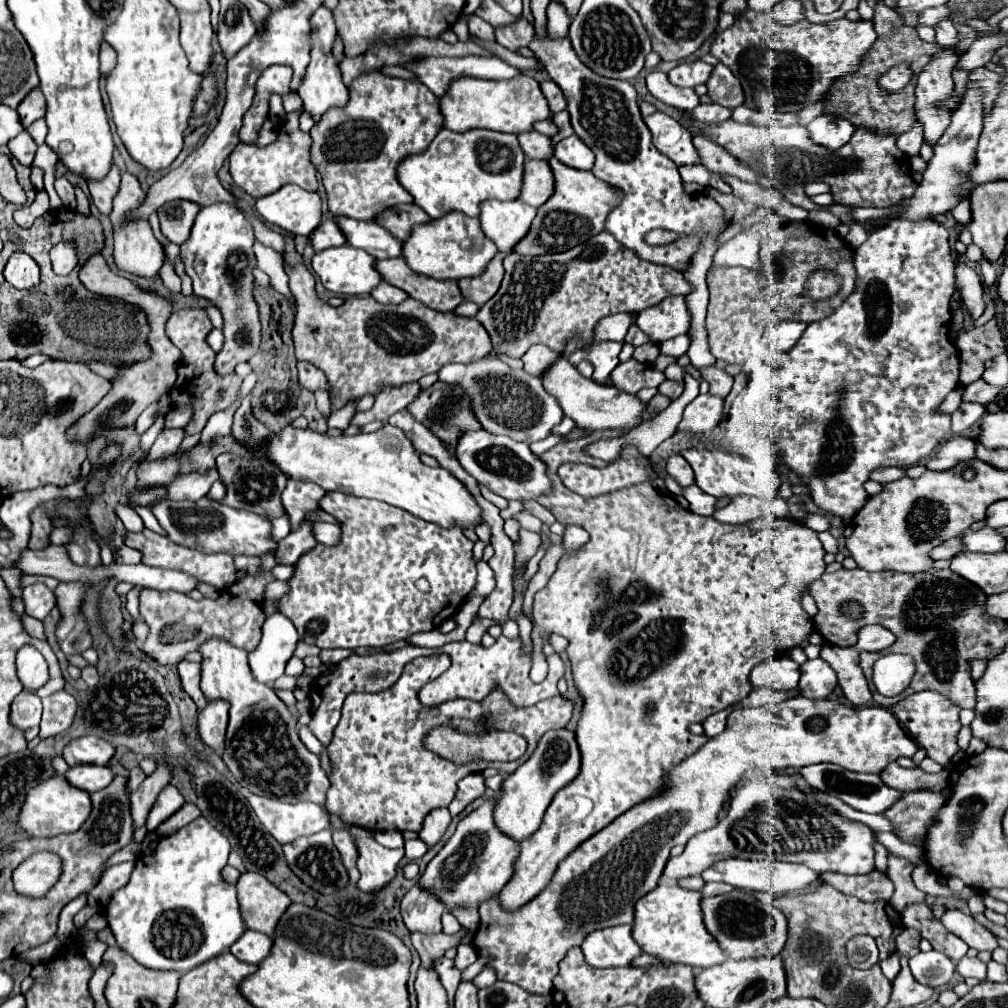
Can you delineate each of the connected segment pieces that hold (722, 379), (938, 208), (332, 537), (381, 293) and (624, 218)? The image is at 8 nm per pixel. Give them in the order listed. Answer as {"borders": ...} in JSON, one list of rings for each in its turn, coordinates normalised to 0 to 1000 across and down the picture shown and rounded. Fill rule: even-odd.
{"borders":[[[[703,364],[697,368],[697,374],[699,378],[703,378],[705,386],[703,390],[711,392],[711,394],[721,394],[725,384],[727,384],[727,374],[721,372],[717,366],[711,366],[711,364]]],[[[959,88],[959,92],[953,98],[953,104],[943,112],[943,122],[926,144],[926,156],[920,162],[920,168],[916,172],[914,182],[910,184],[906,195],[894,199],[896,211],[882,213],[874,221],[886,215],[898,215],[898,217],[924,217],[928,213],[936,213],[943,209],[953,195],[961,193],[961,188],[965,186],[961,180],[961,172],[967,166],[967,150],[969,150],[969,140],[973,132],[973,122],[975,122],[975,110],[973,110],[973,94],[969,88]]],[[[314,519],[311,527],[313,527],[314,537],[320,541],[334,541],[336,531],[338,531],[336,521],[330,521],[330,519]]],[[[378,279],[378,281],[374,283],[374,287],[370,287],[370,289],[368,289],[368,295],[370,295],[372,299],[380,301],[380,303],[384,303],[384,301],[396,303],[396,301],[398,301],[398,299],[402,299],[406,293],[404,293],[402,289],[398,289],[396,285],[390,285],[390,283],[386,283],[386,281]]],[[[531,35],[525,49],[541,63],[547,78],[557,86],[563,98],[563,110],[566,114],[570,134],[590,152],[586,172],[590,172],[592,178],[604,182],[606,186],[618,189],[616,201],[602,213],[600,227],[616,243],[628,247],[634,255],[678,269],[695,239],[691,231],[717,225],[715,205],[697,191],[678,191],[678,180],[674,176],[672,164],[654,152],[648,144],[644,126],[634,112],[632,90],[624,80],[602,78],[582,68],[574,61],[564,39],[549,41],[545,37],[535,39]],[[648,227],[668,229],[676,235],[662,243],[644,243],[640,233]]]]}

